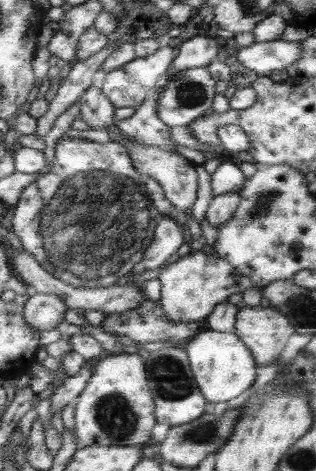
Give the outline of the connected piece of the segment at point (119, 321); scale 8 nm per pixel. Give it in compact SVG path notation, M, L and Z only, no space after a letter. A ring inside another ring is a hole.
M152 299L142 301L140 307L124 313L105 315L101 327L109 333L125 335L137 346L152 341L184 343L198 333L196 322L180 323L169 320Z

